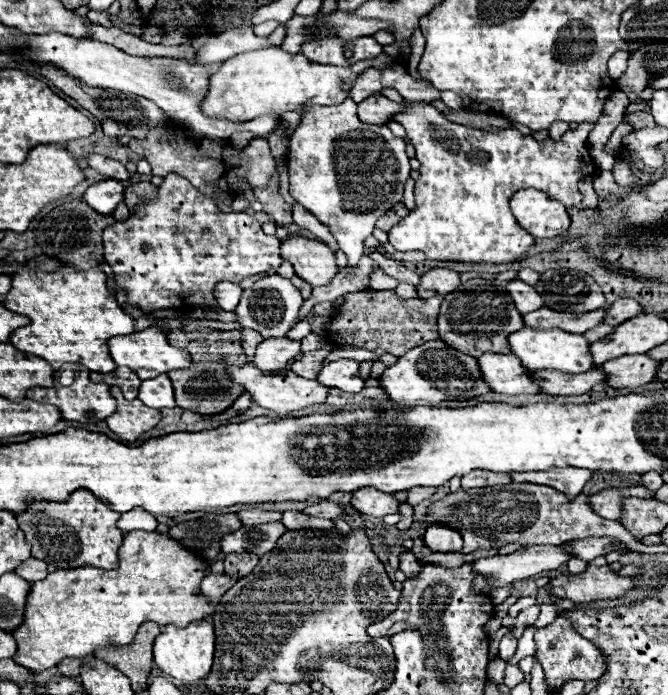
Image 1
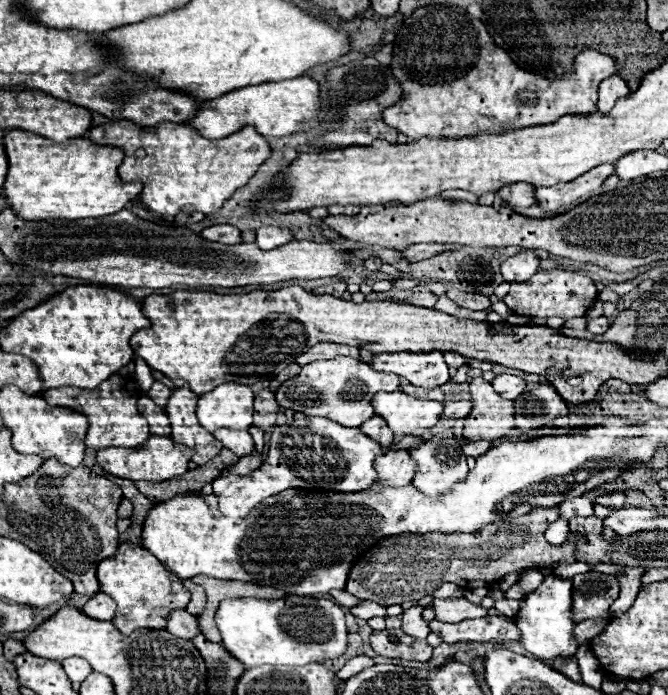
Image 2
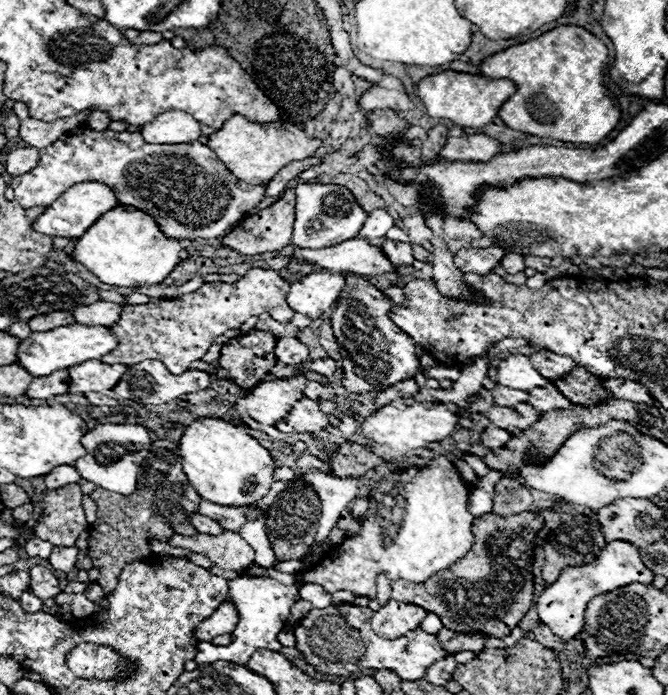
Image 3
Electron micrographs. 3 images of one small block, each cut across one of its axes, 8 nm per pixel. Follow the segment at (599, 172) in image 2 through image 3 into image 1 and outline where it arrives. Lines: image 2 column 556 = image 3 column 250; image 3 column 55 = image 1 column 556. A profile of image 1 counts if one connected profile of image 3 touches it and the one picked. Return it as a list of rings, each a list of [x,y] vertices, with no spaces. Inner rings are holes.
[[[406,102],[406,110],[392,114],[390,120],[400,122],[406,128],[406,136],[416,148],[416,160],[420,162],[420,178],[416,180],[414,196],[416,210],[388,232],[390,244],[400,250],[424,250],[430,260],[456,260],[464,264],[506,264],[528,254],[534,238],[522,230],[510,212],[510,196],[522,188],[536,188],[546,192],[550,198],[576,206],[582,200],[578,182],[596,172],[596,164],[588,154],[586,138],[594,124],[580,124],[574,132],[568,130],[558,142],[544,140],[536,142],[532,136],[522,136],[518,130],[502,130],[500,134],[474,130],[456,122],[446,120],[430,102]]]

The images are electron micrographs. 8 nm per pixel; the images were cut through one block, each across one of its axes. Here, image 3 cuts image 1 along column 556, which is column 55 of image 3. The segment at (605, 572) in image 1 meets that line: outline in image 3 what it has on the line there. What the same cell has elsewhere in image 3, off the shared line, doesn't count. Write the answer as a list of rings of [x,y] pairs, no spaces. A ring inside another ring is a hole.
[[[34,566],[30,568],[30,590],[40,598],[40,600],[48,600],[54,598],[56,594],[60,594],[60,582],[58,578],[44,566]]]

